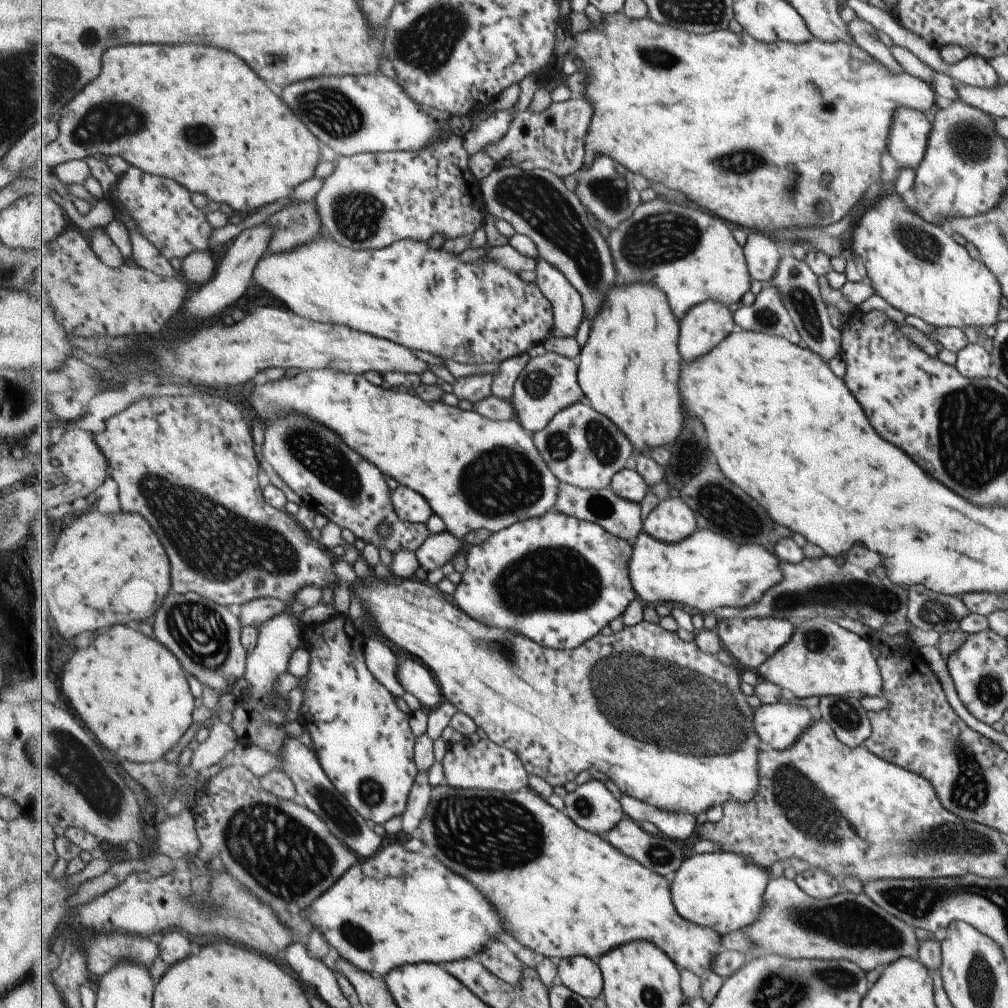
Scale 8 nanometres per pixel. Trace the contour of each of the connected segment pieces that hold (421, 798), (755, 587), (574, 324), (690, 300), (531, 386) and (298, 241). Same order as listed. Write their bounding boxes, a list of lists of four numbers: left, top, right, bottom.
[[402,772,432,834],[629,529,783,616],[538,256,585,338],[607,200,753,321],[512,352,586,432],[266,200,323,254]]

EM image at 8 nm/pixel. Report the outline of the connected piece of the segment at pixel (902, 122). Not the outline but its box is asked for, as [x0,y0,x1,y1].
[887,108,931,169]

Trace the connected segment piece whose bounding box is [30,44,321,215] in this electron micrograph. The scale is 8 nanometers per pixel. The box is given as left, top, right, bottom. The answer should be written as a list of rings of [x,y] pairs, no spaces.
[[[139,44],[139,46],[119,46],[107,52],[107,60],[103,62],[103,76],[99,76],[93,83],[87,84],[76,98],[73,98],[60,113],[59,138],[51,142],[48,148],[39,147],[31,154],[30,160],[42,174],[54,171],[60,164],[72,160],[83,160],[89,156],[103,154],[104,156],[121,156],[130,165],[135,165],[153,175],[167,176],[183,184],[191,192],[199,192],[208,199],[221,204],[228,204],[237,214],[243,214],[254,208],[261,208],[279,199],[287,199],[292,195],[295,186],[305,180],[311,180],[317,172],[321,160],[321,141],[303,124],[303,120],[289,108],[289,104],[277,96],[257,74],[251,66],[235,56],[229,50],[213,48],[213,46],[199,46],[199,44],[183,44],[183,46],[165,46],[165,44]]]

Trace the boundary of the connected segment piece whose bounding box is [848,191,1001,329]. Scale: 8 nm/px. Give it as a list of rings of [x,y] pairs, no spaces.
[[[884,192],[871,208],[862,213],[851,232],[848,256],[860,258],[873,294],[904,316],[915,316],[937,328],[981,328],[998,322],[1001,290],[991,271],[980,260],[973,260],[965,247],[956,243],[942,226],[929,224],[917,216],[897,192]]]

